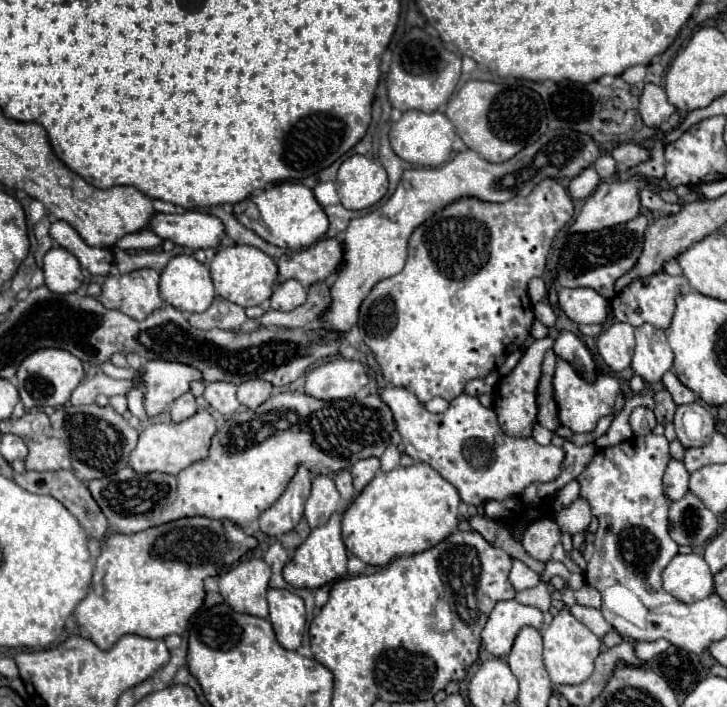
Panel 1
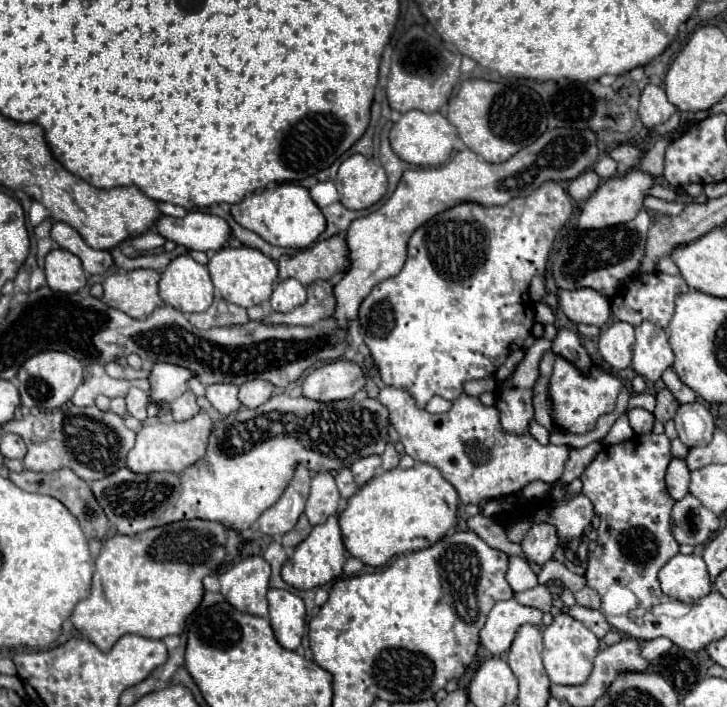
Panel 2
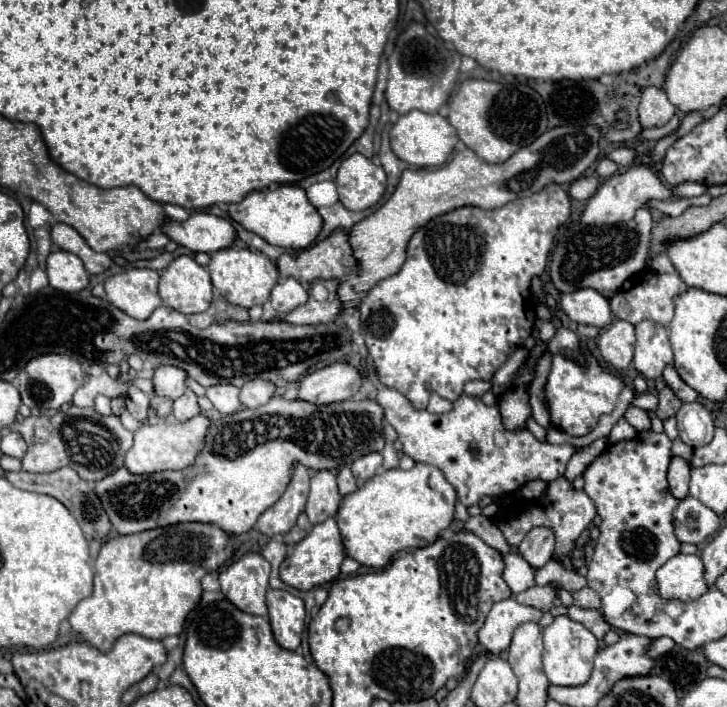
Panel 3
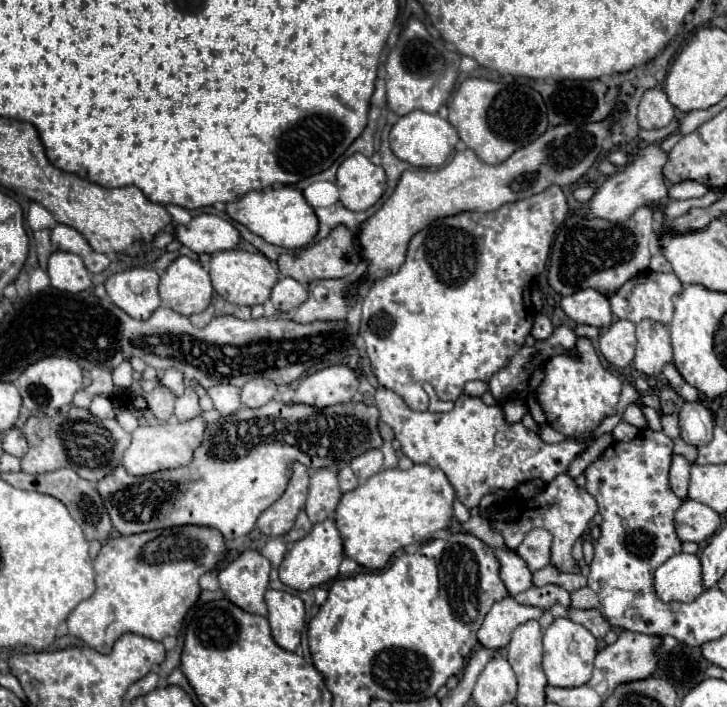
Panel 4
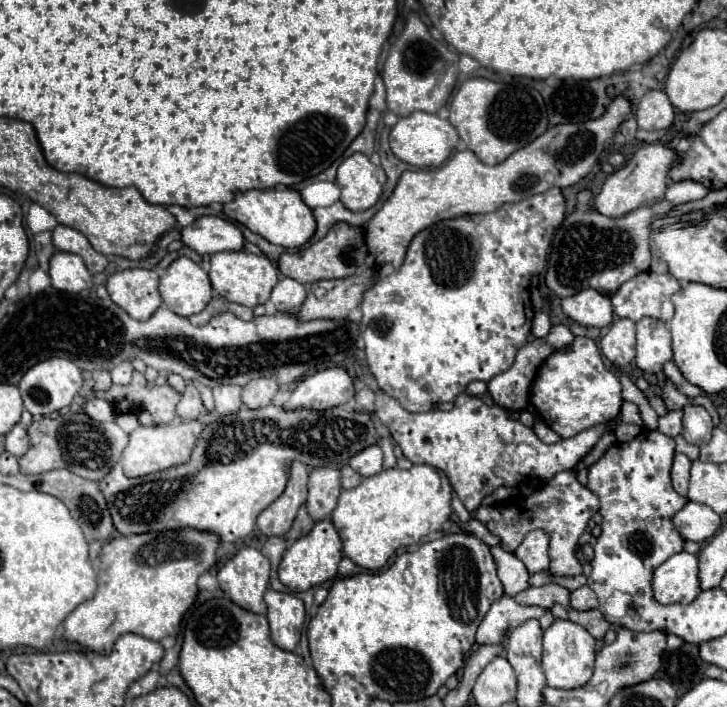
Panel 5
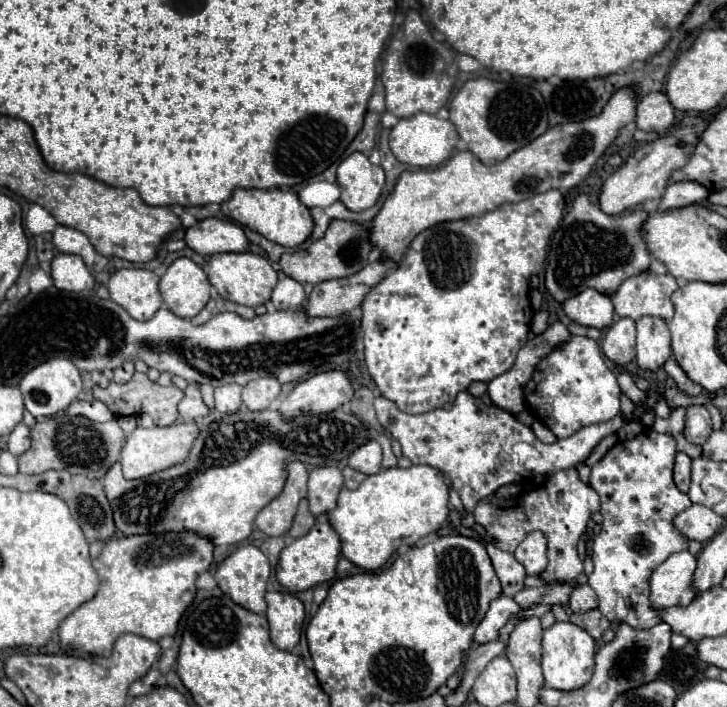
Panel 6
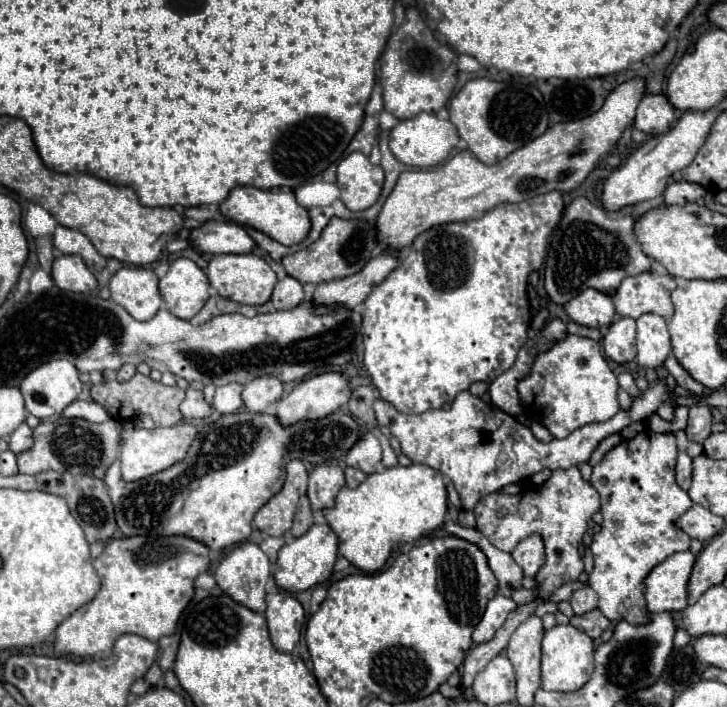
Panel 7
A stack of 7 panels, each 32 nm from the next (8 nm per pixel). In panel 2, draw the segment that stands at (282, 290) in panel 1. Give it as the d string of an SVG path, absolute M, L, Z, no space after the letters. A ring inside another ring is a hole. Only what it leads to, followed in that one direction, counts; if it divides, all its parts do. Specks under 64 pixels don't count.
M288 278L276 284L270 304L276 312L290 312L292 308L304 304L304 300L306 300L306 288L298 280Z

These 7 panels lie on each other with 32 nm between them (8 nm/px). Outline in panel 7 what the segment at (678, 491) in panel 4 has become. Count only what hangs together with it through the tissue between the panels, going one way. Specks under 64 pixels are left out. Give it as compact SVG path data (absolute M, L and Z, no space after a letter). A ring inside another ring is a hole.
M678 452L678 460L676 460L676 482L682 490L690 488L690 480L692 480L692 458L684 452Z

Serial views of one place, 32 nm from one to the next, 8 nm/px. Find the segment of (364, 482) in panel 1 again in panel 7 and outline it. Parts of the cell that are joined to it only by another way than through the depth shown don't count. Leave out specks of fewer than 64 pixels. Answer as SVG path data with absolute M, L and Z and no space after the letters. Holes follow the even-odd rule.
M364 434L362 440L348 452L346 464L352 468L360 468L366 474L374 474L376 466L382 460L380 442L372 434Z

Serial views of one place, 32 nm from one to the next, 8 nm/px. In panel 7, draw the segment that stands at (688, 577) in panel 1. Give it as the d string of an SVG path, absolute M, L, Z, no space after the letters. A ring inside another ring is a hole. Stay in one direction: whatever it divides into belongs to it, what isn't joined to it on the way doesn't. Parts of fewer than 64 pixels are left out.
M678 552L658 564L646 578L646 602L650 612L666 612L688 606L688 576L696 556Z

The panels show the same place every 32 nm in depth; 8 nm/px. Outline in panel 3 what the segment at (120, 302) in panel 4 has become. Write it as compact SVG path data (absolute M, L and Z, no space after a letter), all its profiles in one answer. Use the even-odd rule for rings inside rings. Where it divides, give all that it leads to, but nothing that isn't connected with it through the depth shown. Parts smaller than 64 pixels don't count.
M130 268L108 276L104 282L106 300L136 320L146 320L162 300L158 296L158 272L150 268Z

